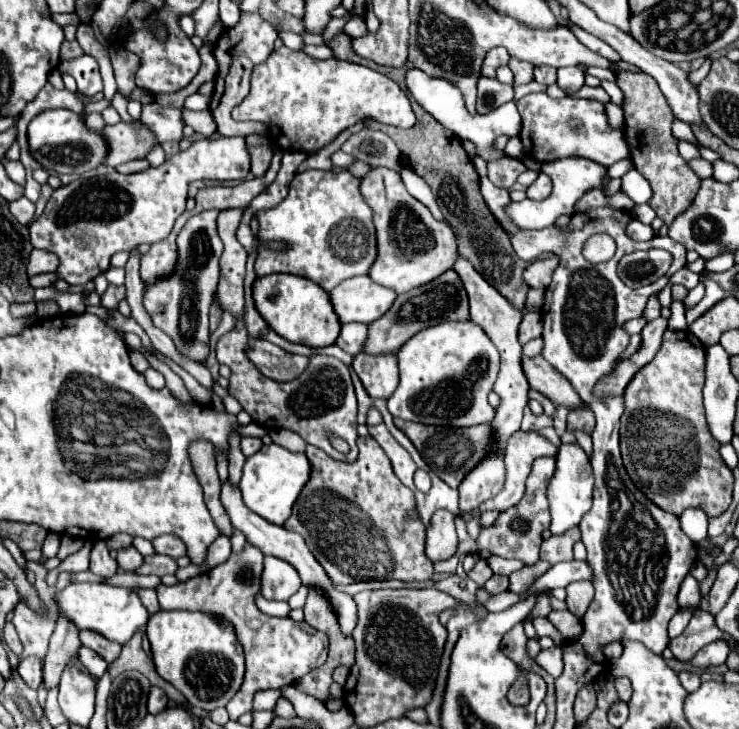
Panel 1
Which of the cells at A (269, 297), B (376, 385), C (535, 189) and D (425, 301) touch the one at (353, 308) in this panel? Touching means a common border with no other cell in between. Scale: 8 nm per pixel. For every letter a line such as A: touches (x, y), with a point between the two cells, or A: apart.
A: touches (333, 308)
B: apart
C: apart
D: touches (384, 312)

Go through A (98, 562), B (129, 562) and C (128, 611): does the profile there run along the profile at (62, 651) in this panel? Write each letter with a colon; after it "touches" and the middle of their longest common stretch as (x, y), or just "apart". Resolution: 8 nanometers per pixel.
A: apart
B: apart
C: touches (71, 621)

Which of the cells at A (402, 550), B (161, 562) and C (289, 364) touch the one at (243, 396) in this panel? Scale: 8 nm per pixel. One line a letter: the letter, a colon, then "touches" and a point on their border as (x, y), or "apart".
A: touches (333, 457)
B: apart
C: touches (268, 376)

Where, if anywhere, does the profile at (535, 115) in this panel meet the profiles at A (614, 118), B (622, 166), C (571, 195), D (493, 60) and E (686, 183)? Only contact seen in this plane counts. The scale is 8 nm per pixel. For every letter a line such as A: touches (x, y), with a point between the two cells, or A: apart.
A: touches (608, 122)
B: touches (618, 161)
C: touches (578, 157)
D: apart
E: touches (626, 143)

